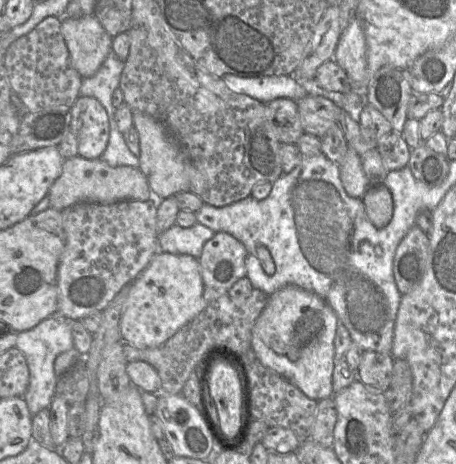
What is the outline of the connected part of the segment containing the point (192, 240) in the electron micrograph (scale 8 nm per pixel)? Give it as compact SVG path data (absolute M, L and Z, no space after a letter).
M196 222L188 228L177 224L158 235L159 251L171 254L187 254L198 259L205 243L215 232Z

